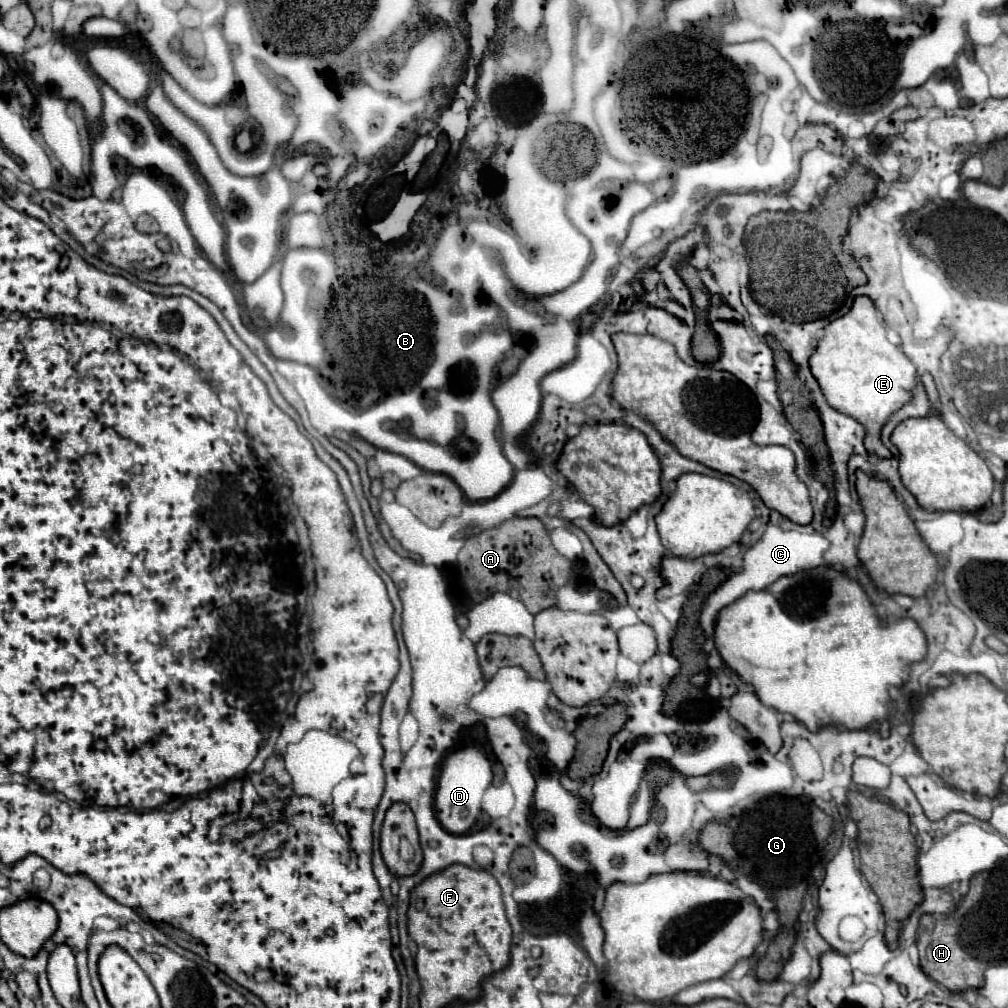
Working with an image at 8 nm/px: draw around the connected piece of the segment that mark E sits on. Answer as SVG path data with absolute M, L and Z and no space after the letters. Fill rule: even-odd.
M857 297L847 315L825 327L825 337L819 341L809 365L823 387L827 403L837 411L859 419L859 423L867 427L865 449L869 455L885 459L893 457L881 443L881 429L889 417L913 397L917 369L911 359L887 339L877 309L869 297Z

